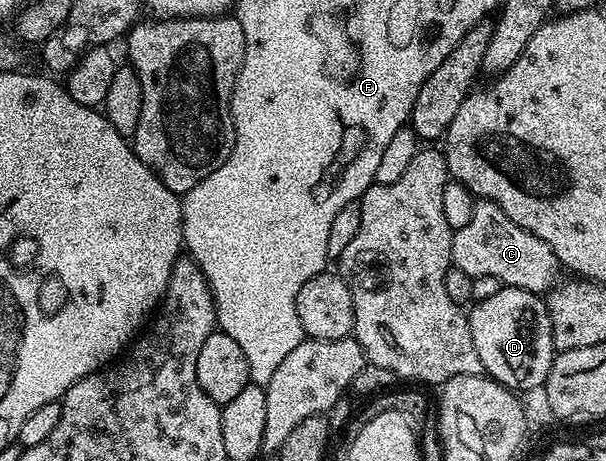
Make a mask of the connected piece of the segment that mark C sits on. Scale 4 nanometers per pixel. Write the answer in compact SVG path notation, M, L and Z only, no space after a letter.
M475 200L472 219L454 230L450 259L453 268L464 271L464 275L472 278L492 275L504 287L529 293L545 295L560 281L560 266L552 247L532 235L532 231L524 231L524 227L512 223L495 201Z

